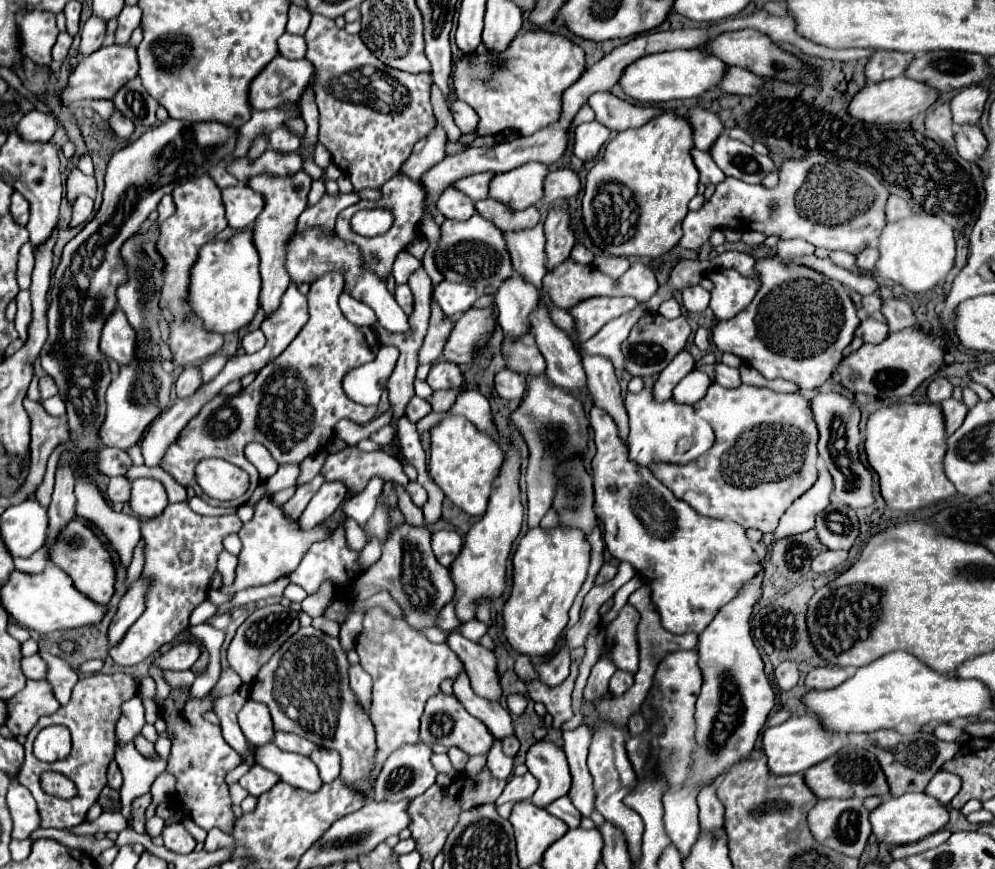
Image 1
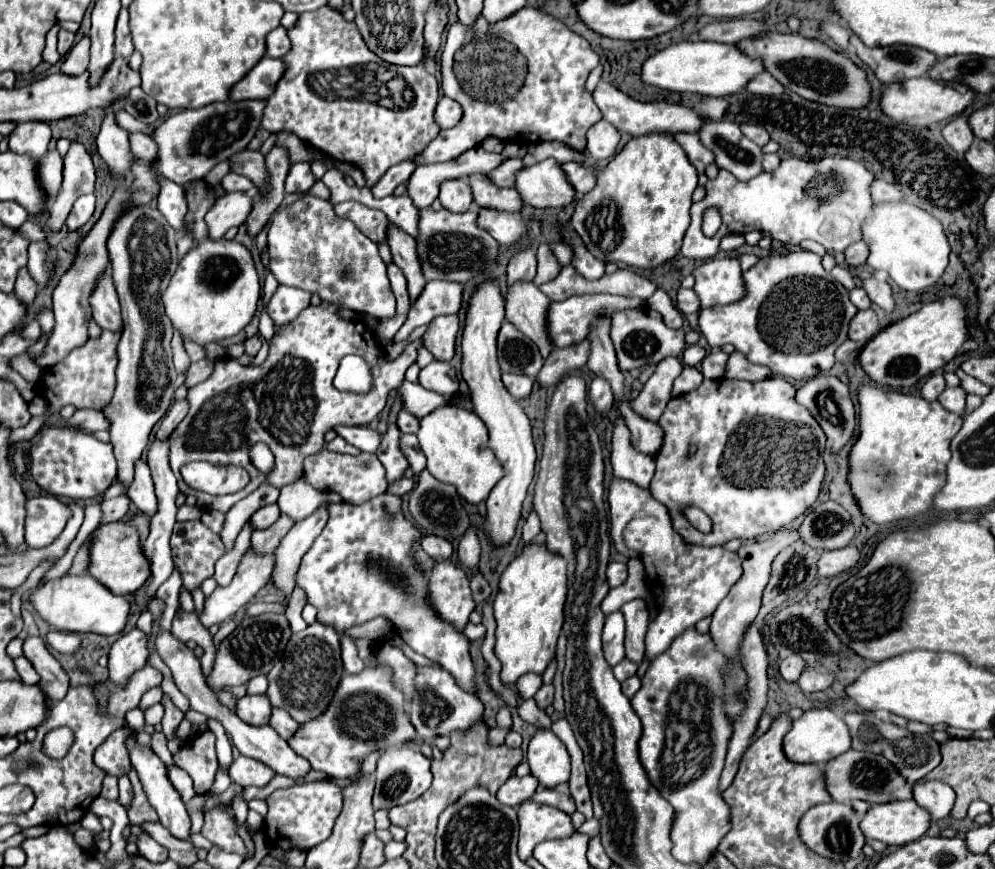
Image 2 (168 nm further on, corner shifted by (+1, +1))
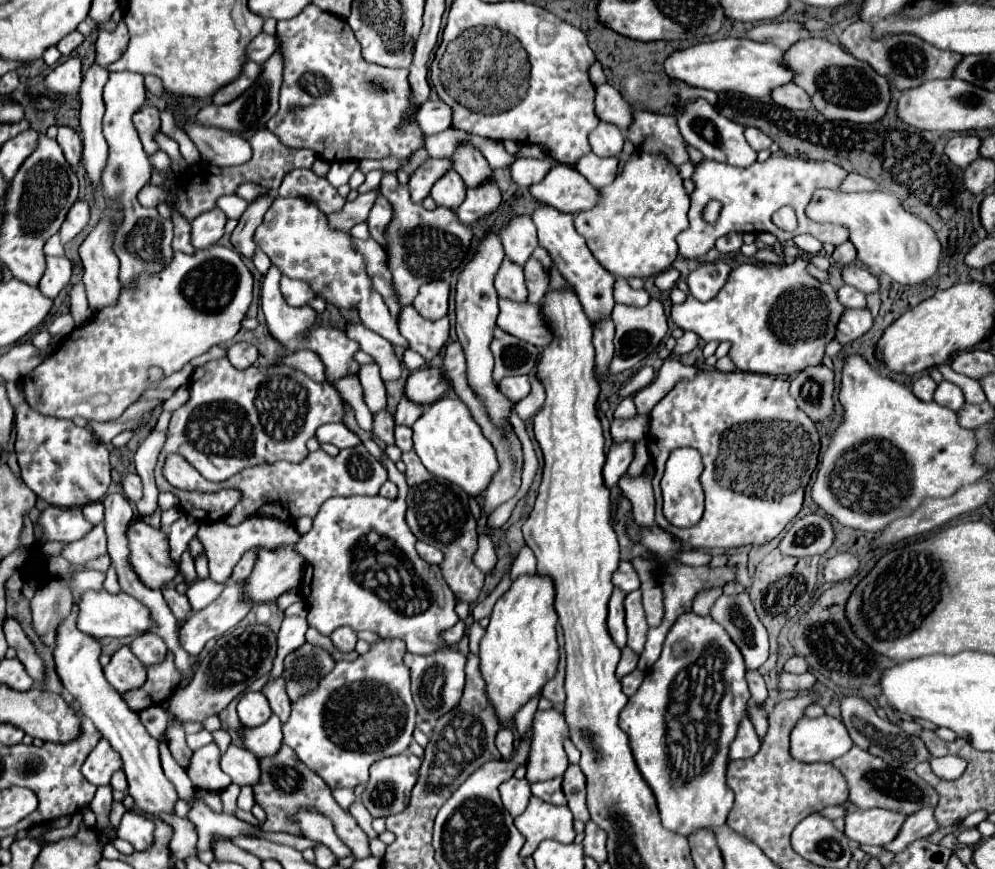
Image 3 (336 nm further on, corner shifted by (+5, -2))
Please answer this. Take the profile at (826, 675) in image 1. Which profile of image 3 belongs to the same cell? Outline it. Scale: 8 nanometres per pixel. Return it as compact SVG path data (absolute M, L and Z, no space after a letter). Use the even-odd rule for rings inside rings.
M788 671L778 673L778 685L782 689L804 691L804 689L810 689L814 683L816 683L816 677L812 673L802 673L802 675L794 675L794 673L788 673Z

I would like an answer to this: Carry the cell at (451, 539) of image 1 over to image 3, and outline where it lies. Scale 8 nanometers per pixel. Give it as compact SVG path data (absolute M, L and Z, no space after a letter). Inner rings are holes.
M418 541L416 549L418 549L418 555L424 561L428 561L428 563L442 563L442 553L436 547L432 547L432 545L424 543L424 541Z

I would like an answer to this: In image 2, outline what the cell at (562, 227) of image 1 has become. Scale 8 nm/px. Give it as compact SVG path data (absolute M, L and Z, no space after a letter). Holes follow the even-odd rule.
M540 244L538 252L536 252L536 258L538 258L538 274L534 278L536 286L540 286L540 284L544 284L544 282L548 282L548 280L552 280L552 278L558 276L558 272L560 272L562 266L556 260L550 244Z

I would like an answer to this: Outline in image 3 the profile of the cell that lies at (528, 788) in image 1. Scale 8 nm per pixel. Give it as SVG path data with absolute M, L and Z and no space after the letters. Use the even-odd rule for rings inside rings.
M508 779L502 787L500 787L500 795L502 795L502 801L504 801L504 807L508 809L508 813L512 817L518 817L526 807L528 807L528 801L532 797L530 793L530 783L526 779Z

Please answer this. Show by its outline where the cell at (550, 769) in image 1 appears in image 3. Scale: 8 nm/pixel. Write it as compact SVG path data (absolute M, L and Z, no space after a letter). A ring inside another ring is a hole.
M552 707L546 711L540 709L536 711L534 725L532 725L530 759L526 767L526 779L530 783L564 775L568 767L564 739L568 735L570 735L568 723L560 709Z

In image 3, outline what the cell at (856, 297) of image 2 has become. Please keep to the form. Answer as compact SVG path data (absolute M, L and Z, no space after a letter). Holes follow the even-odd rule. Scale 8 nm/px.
M842 285L838 289L838 301L844 307L866 307L866 295L862 291L856 291L850 285Z

